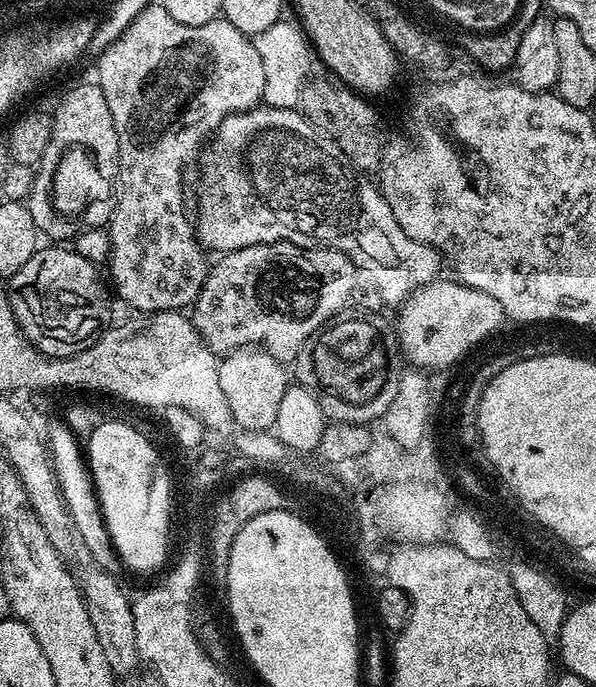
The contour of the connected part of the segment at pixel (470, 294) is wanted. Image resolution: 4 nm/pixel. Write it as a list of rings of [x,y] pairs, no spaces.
[[[444,278],[441,284],[420,290],[404,308],[397,311],[395,335],[397,343],[402,346],[401,353],[409,355],[414,362],[426,364],[426,366],[442,366],[458,358],[478,338],[494,330],[500,324],[500,318],[502,318],[502,312],[500,312],[499,301],[495,301],[490,294],[474,289],[474,287],[468,287],[457,280]]]

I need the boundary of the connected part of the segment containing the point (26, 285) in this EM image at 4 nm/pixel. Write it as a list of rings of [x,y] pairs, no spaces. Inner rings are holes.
[[[68,246],[41,247],[10,278],[7,285],[8,300],[12,304],[12,312],[16,315],[16,323],[21,332],[45,356],[74,356],[85,347],[105,327],[104,324],[104,288],[100,285],[97,265],[78,255]]]

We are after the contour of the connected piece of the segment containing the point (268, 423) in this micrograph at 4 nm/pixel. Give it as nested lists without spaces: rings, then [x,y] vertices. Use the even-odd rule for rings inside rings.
[[[259,346],[235,348],[227,353],[218,364],[218,382],[222,386],[222,394],[226,394],[232,418],[259,432],[269,431],[278,418],[282,394],[286,394],[290,386],[290,376],[288,372],[288,376],[284,373],[284,368],[281,361]]]

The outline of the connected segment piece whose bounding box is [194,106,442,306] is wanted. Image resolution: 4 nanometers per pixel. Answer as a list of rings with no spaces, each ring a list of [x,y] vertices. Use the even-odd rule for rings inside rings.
[[[257,106],[245,112],[235,112],[217,126],[211,140],[212,145],[208,148],[208,161],[204,164],[204,184],[208,187],[208,196],[201,198],[196,212],[194,208],[196,239],[200,241],[205,249],[213,248],[216,254],[223,254],[234,250],[242,250],[246,246],[254,246],[255,244],[283,243],[293,244],[299,248],[332,248],[336,252],[346,254],[361,273],[368,272],[373,286],[380,291],[381,298],[385,300],[383,303],[388,306],[396,306],[399,303],[400,296],[405,295],[408,288],[412,288],[423,280],[428,280],[429,277],[439,277],[441,275],[442,257],[440,253],[435,252],[433,248],[427,248],[425,244],[418,243],[414,238],[410,238],[410,234],[406,234],[406,230],[402,230],[402,226],[398,226],[398,218],[394,218],[394,212],[384,201],[384,194],[379,187],[375,183],[360,184],[361,177],[346,158],[346,154],[342,154],[338,150],[338,146],[334,146],[334,142],[330,142],[330,138],[323,136],[297,109]]]

